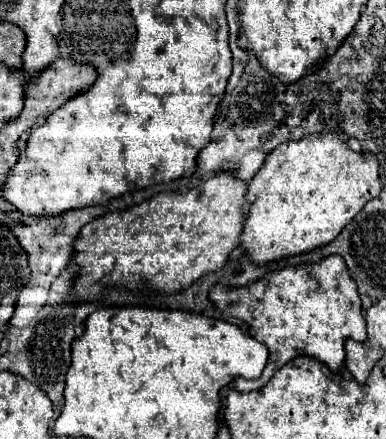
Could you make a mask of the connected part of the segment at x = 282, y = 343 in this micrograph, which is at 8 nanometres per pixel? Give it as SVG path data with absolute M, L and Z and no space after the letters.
M328 256L308 266L288 266L278 272L268 272L266 278L246 288L228 288L216 284L208 298L224 316L232 316L248 324L252 338L270 348L268 366L258 382L244 382L240 378L236 380L238 390L254 390L264 386L276 370L296 356L312 356L314 360L326 362L330 370L336 372L344 362L344 342L350 338L356 342L366 340L366 320L362 316L362 302L356 282L352 282L340 256Z

